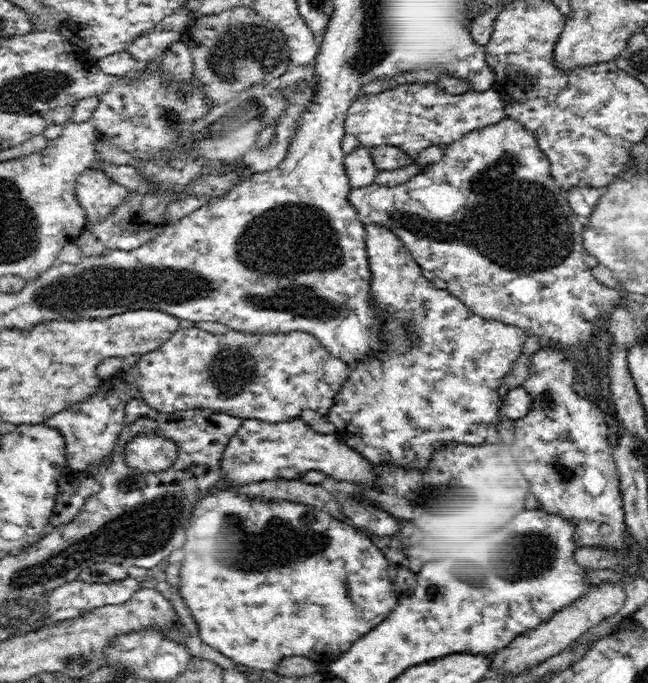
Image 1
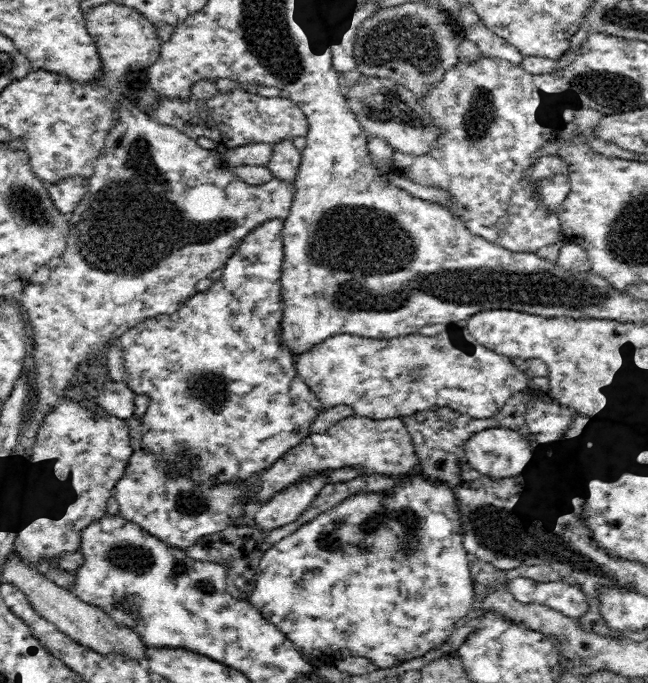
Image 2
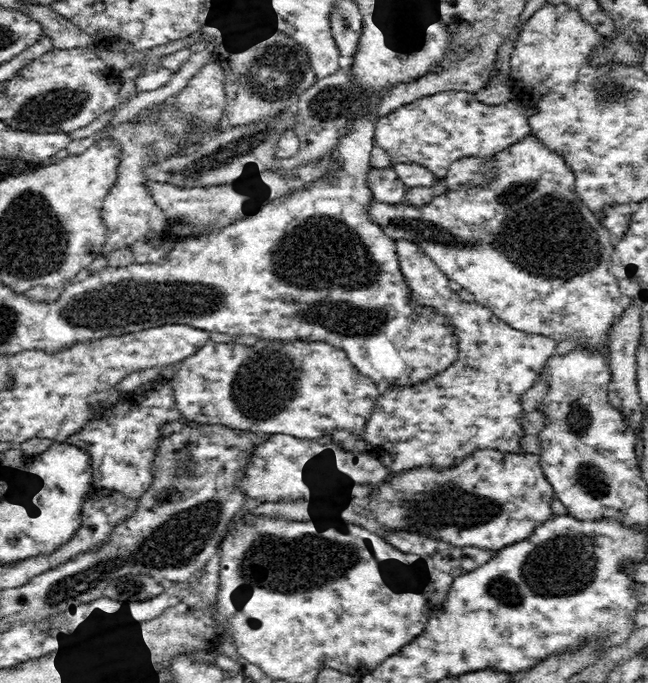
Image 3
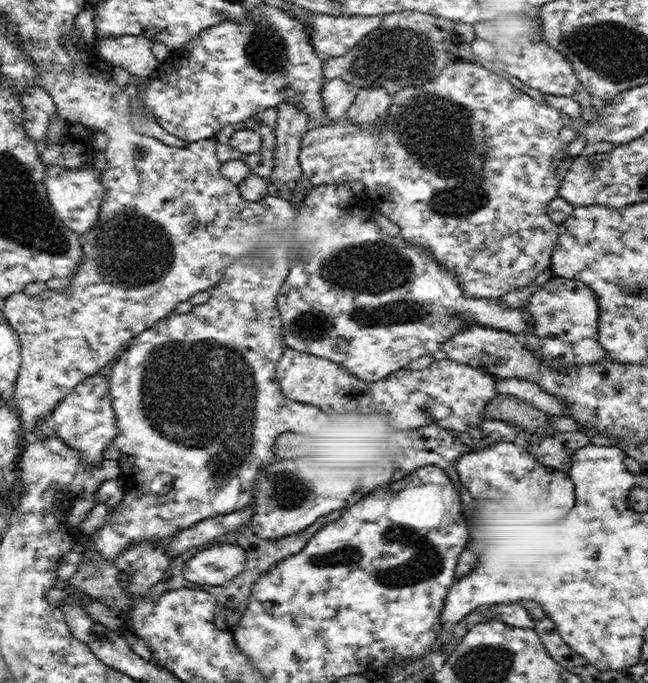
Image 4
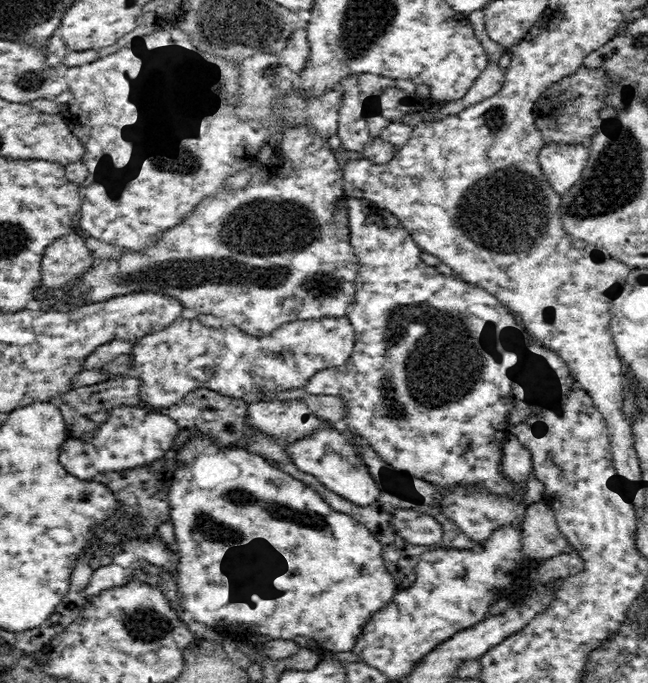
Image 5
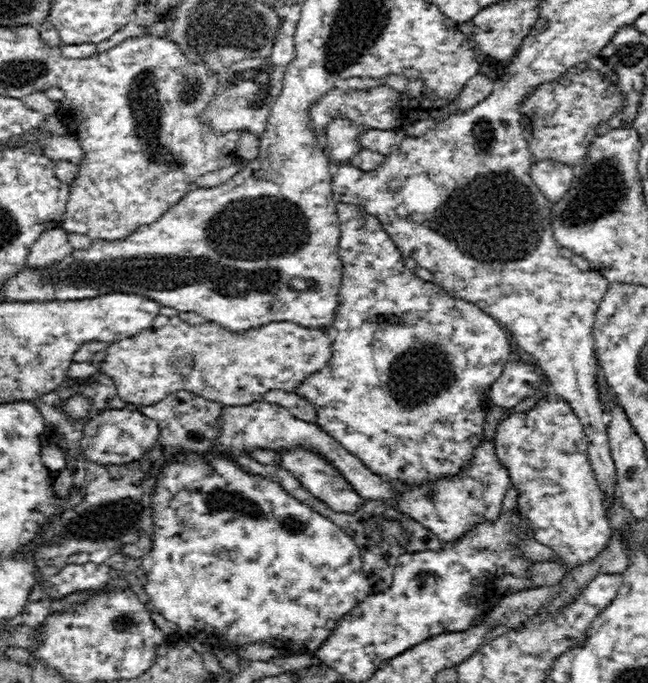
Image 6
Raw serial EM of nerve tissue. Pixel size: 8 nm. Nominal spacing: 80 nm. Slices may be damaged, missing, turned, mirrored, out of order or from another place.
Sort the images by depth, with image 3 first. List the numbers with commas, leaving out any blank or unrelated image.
3, 1, 2, 6, 5, 4

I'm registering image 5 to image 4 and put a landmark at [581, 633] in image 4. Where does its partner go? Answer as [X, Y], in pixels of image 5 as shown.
[48, 590]

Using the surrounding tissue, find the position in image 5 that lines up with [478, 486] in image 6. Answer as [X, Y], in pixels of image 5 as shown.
[500, 478]

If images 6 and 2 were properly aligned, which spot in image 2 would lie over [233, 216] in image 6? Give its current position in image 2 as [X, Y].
[389, 230]

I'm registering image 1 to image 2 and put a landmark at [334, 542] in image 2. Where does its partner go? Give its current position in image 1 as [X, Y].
[313, 542]

